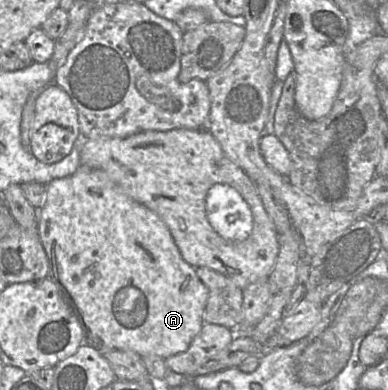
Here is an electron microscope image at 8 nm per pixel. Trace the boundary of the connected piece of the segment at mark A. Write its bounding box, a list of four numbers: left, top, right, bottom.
[37,167,209,359]

